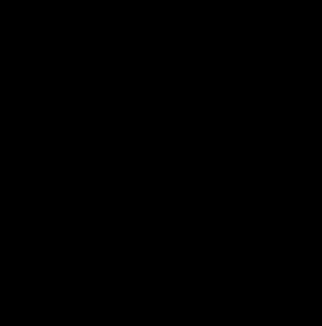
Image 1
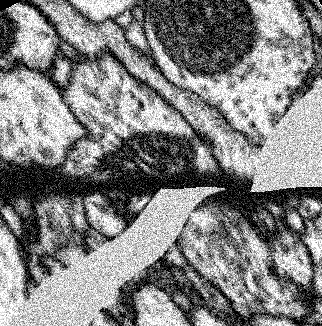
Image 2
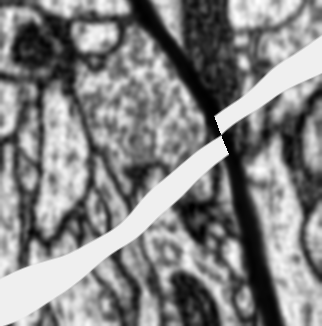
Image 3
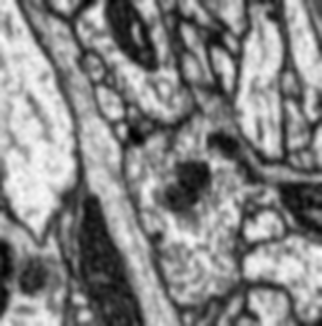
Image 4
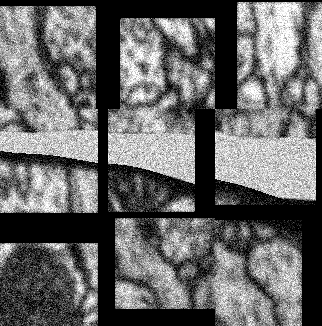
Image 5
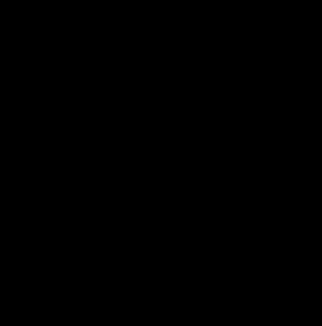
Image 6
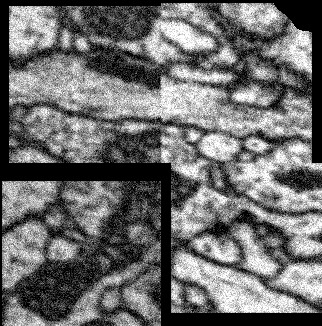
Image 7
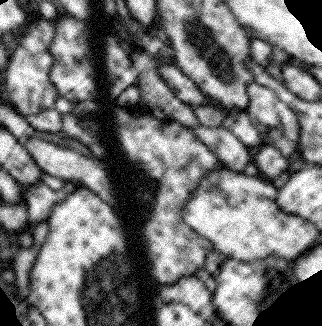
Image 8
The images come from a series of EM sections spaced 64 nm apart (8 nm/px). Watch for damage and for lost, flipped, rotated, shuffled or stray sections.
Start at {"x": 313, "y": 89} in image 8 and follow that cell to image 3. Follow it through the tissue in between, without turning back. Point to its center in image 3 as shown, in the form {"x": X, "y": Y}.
{"x": 6, "y": 100}

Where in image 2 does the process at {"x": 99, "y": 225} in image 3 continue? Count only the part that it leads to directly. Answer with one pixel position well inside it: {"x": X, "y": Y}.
{"x": 100, "y": 216}

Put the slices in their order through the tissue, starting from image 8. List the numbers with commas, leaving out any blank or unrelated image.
8, 2, 5, 7, 4, 3

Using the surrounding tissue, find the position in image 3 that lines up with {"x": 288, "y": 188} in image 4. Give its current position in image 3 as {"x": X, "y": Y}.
{"x": 52, "y": 68}

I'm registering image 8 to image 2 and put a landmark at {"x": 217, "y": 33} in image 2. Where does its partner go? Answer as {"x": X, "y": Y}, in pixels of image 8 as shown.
{"x": 112, "y": 296}

